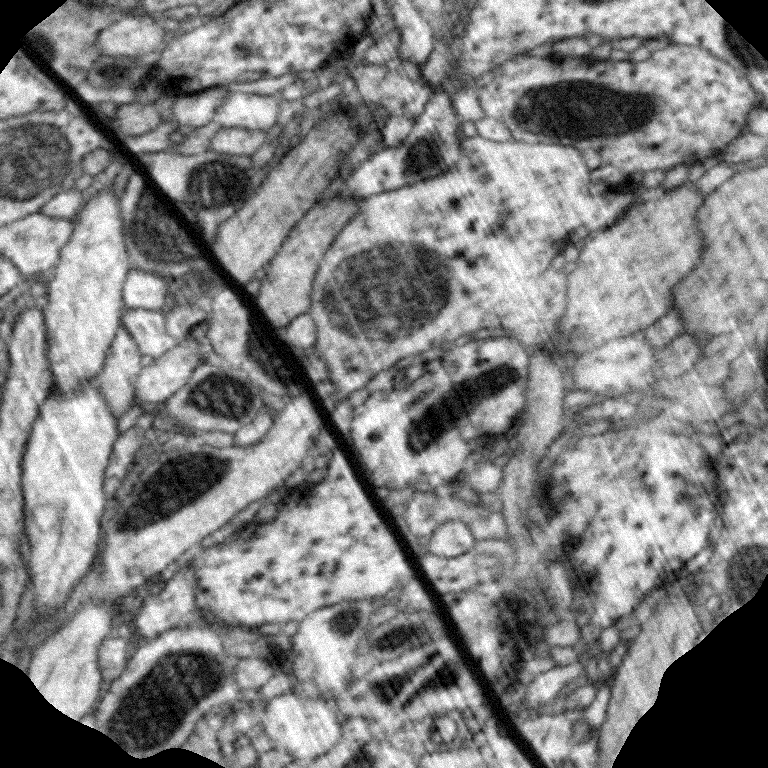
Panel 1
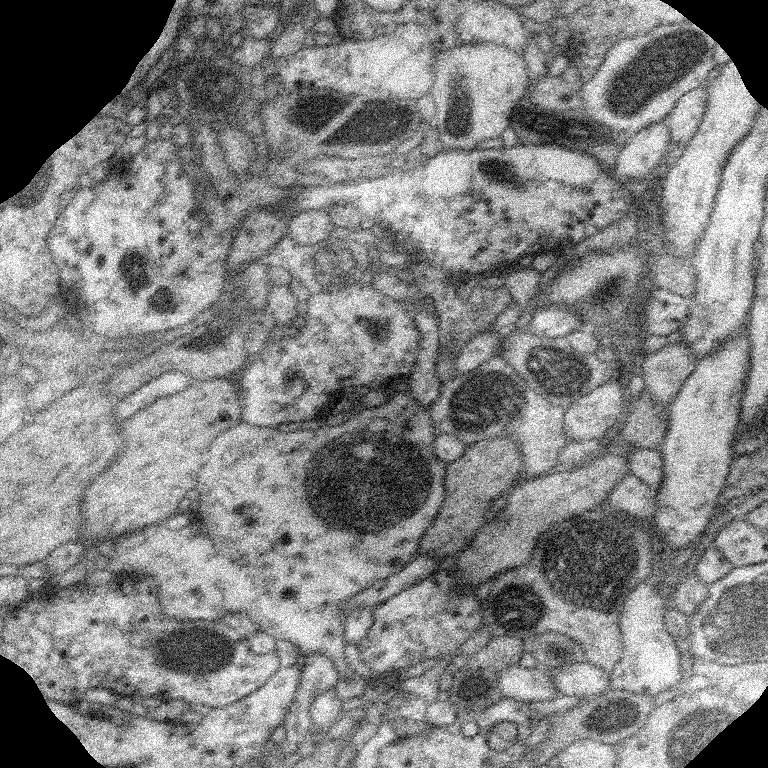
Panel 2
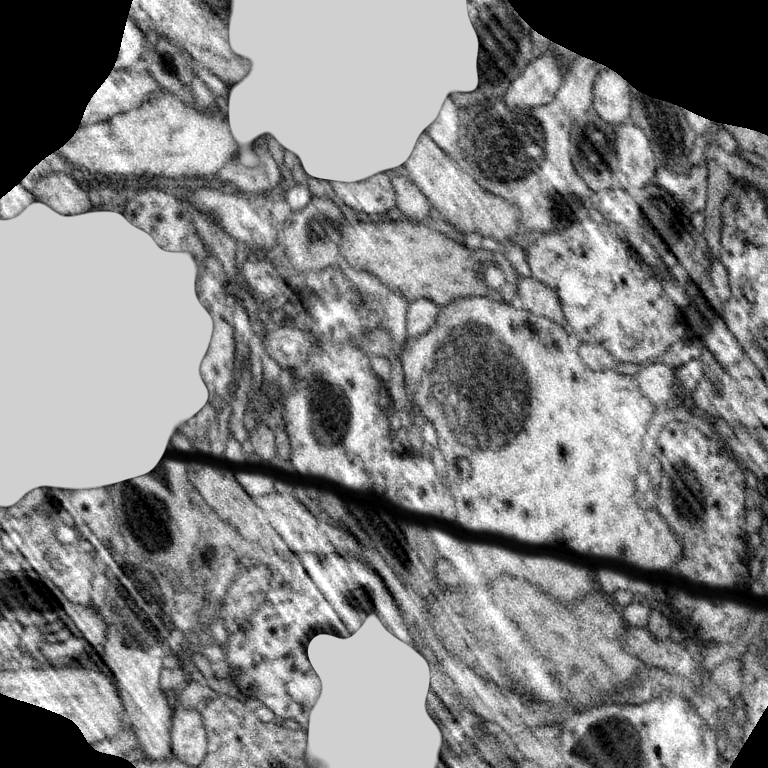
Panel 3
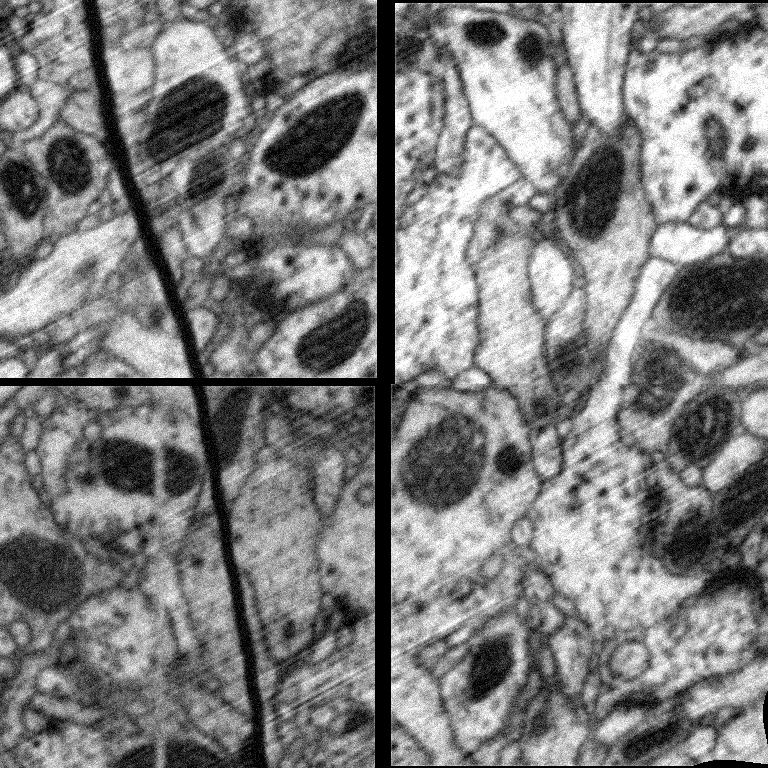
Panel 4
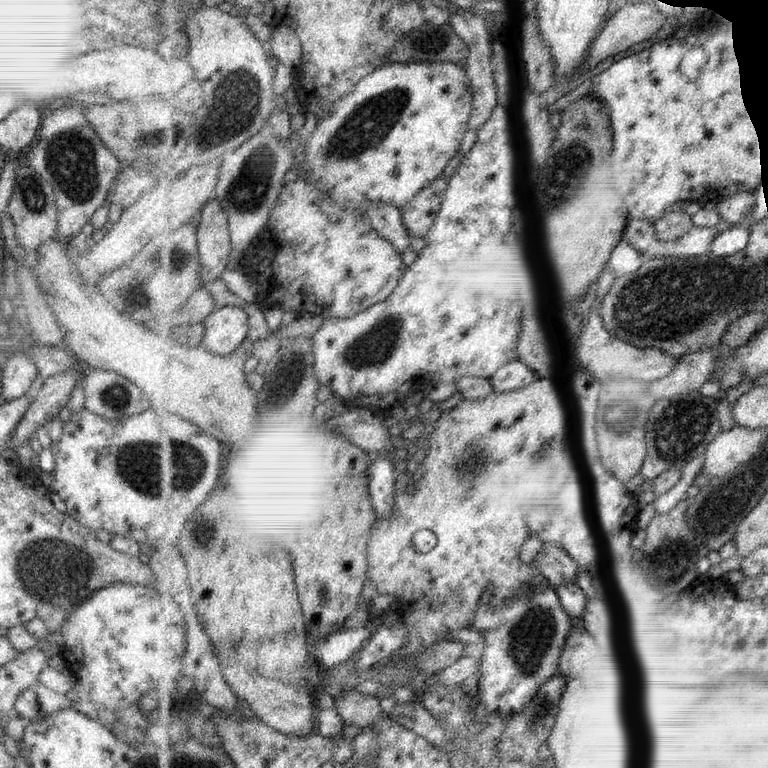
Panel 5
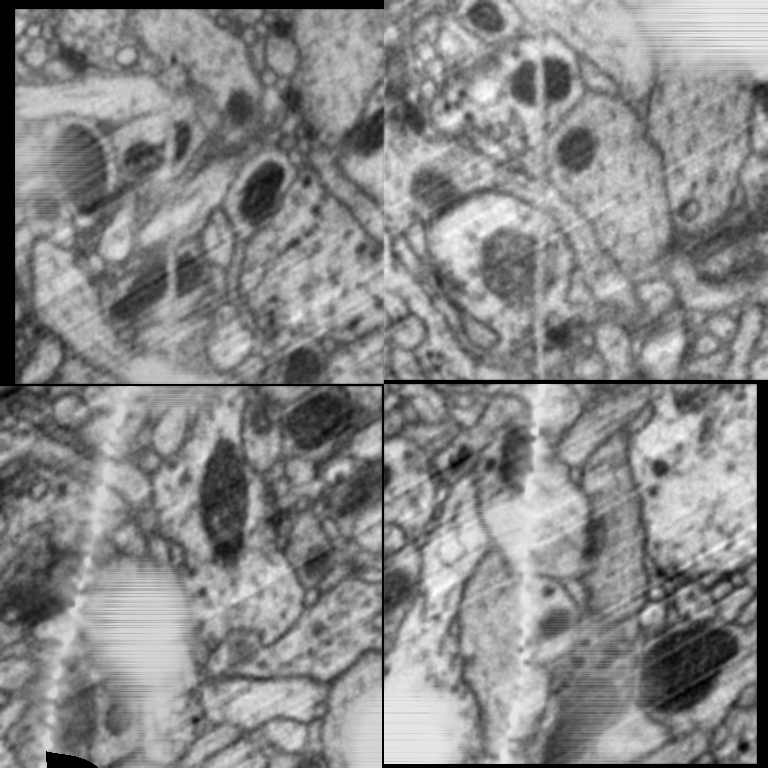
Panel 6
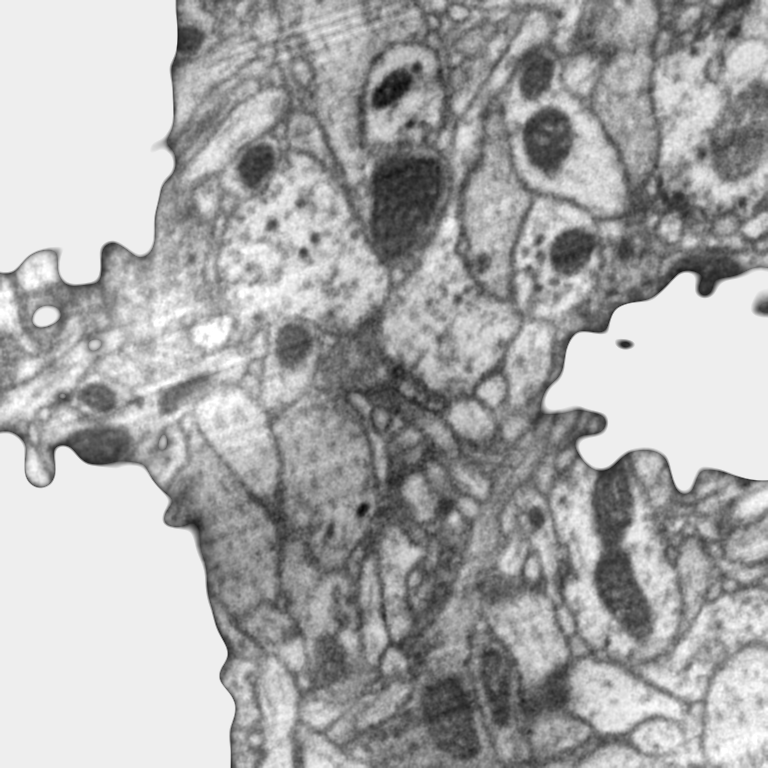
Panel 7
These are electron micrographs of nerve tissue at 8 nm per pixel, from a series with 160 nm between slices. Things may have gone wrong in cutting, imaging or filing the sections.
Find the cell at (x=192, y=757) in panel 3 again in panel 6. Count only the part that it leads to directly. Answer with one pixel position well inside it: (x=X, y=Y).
(x=39, y=367)

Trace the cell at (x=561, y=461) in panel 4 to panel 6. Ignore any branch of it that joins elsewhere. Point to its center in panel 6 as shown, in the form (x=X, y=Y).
(x=170, y=435)

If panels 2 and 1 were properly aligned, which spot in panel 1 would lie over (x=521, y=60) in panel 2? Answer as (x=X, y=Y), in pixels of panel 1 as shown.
(x=280, y=710)

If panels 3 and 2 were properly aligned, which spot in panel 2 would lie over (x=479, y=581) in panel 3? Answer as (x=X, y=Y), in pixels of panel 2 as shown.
(x=152, y=415)

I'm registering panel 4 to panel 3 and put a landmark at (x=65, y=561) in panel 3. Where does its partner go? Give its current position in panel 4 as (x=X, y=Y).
(x=65, y=204)

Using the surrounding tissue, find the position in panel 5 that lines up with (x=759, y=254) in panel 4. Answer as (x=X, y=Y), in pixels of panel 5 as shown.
(x=727, y=253)

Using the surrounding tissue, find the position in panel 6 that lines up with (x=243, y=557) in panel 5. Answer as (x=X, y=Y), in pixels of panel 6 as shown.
(x=614, y=177)

